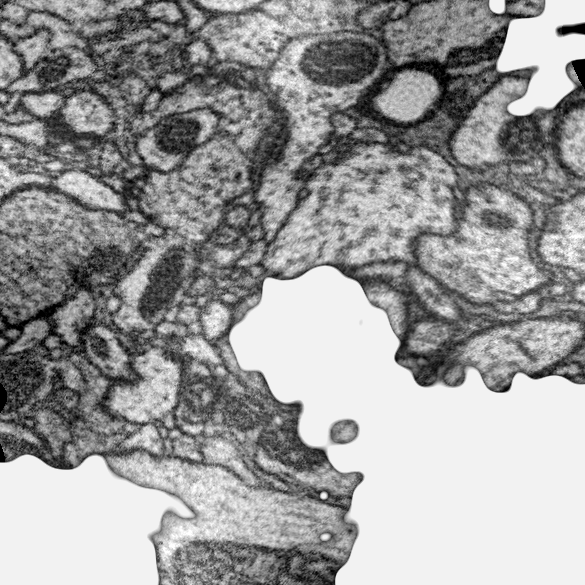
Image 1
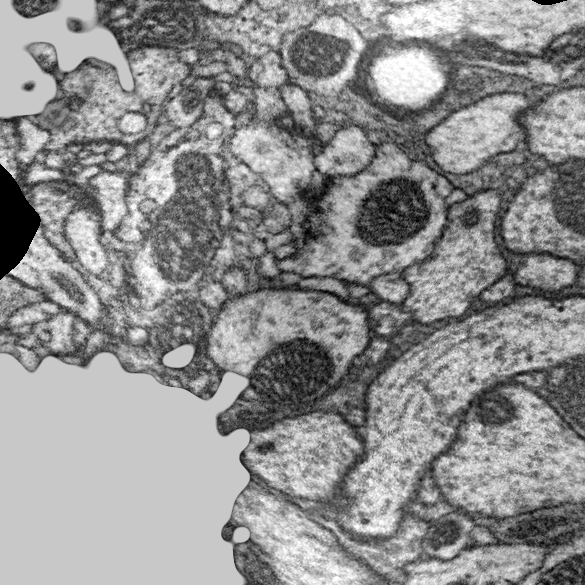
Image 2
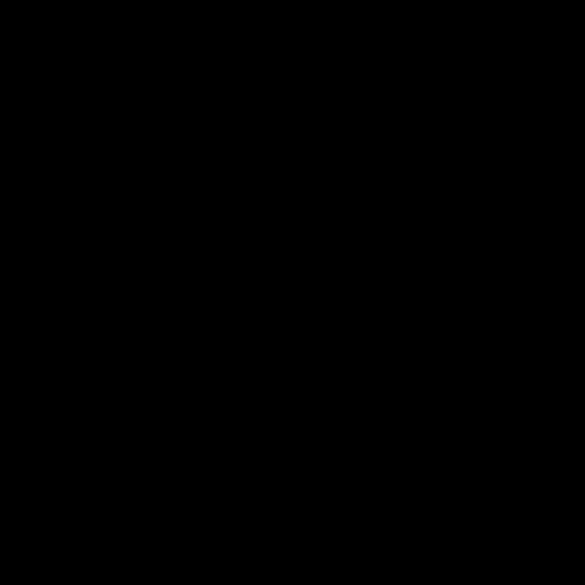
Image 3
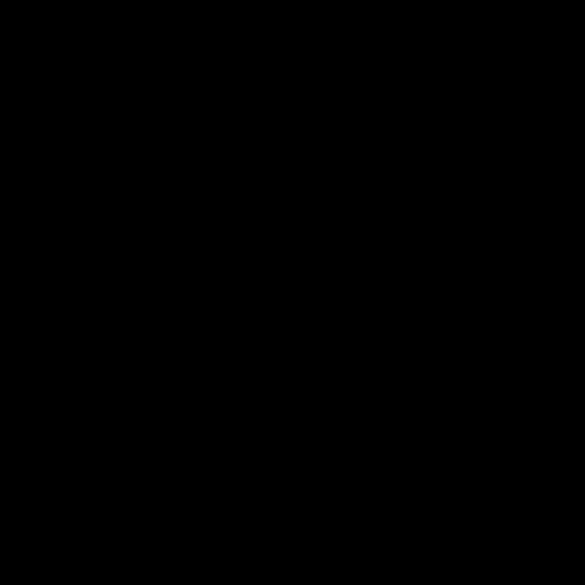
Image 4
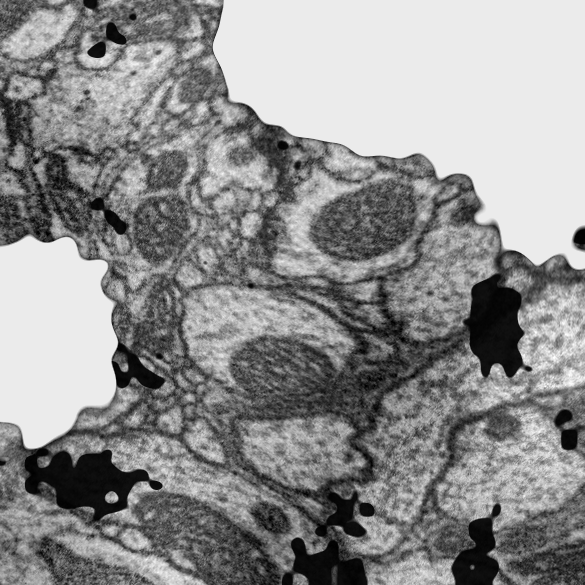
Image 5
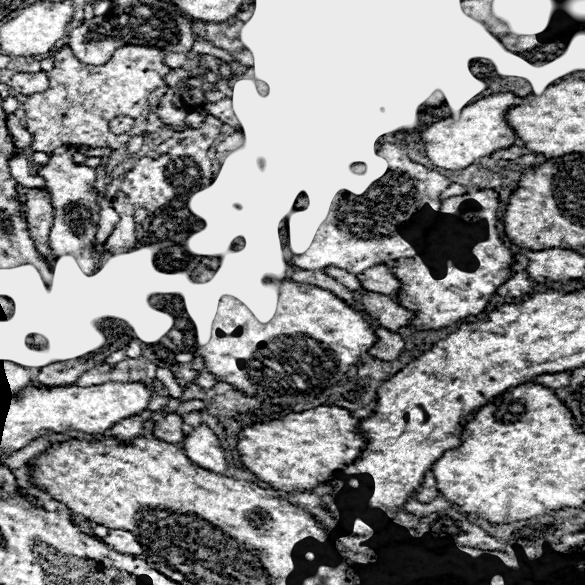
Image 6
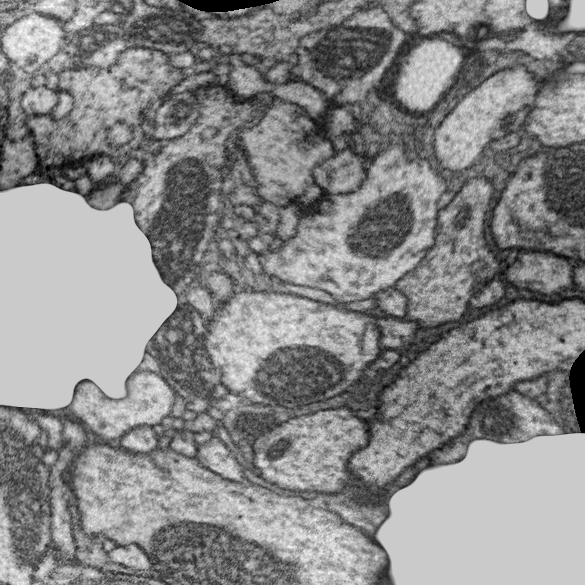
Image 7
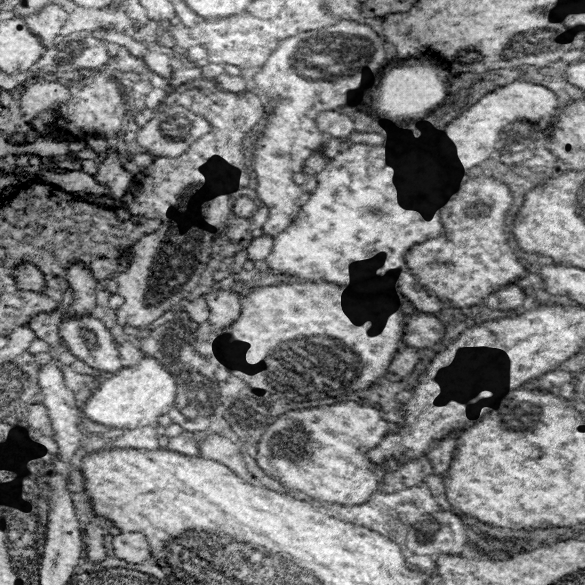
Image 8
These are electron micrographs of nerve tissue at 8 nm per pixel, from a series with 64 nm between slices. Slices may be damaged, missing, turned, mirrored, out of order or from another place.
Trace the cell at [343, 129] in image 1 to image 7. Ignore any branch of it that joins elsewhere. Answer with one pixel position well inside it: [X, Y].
[339, 121]

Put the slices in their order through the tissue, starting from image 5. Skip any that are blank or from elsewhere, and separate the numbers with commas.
5, 6, 2, 7, 8, 1

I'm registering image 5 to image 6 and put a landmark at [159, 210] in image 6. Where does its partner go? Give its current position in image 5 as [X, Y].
[145, 208]

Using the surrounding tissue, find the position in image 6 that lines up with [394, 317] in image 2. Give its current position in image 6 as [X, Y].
[403, 315]

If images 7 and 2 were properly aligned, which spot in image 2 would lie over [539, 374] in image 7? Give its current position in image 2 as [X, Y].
[541, 368]

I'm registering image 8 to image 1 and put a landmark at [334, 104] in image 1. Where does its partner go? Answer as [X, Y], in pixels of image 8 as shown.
[326, 104]

